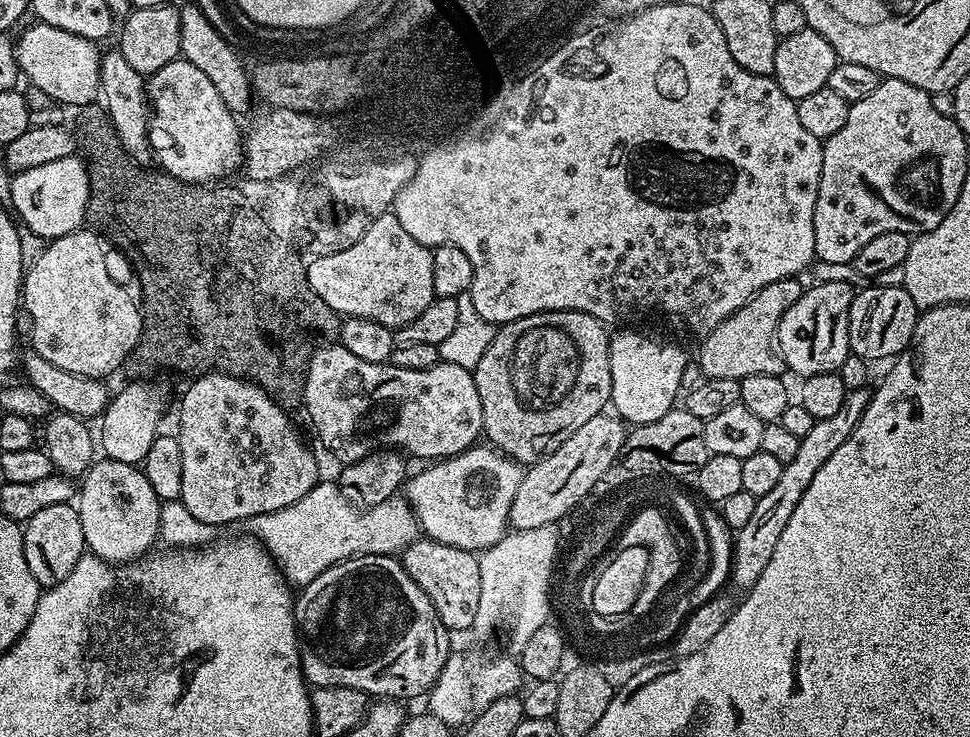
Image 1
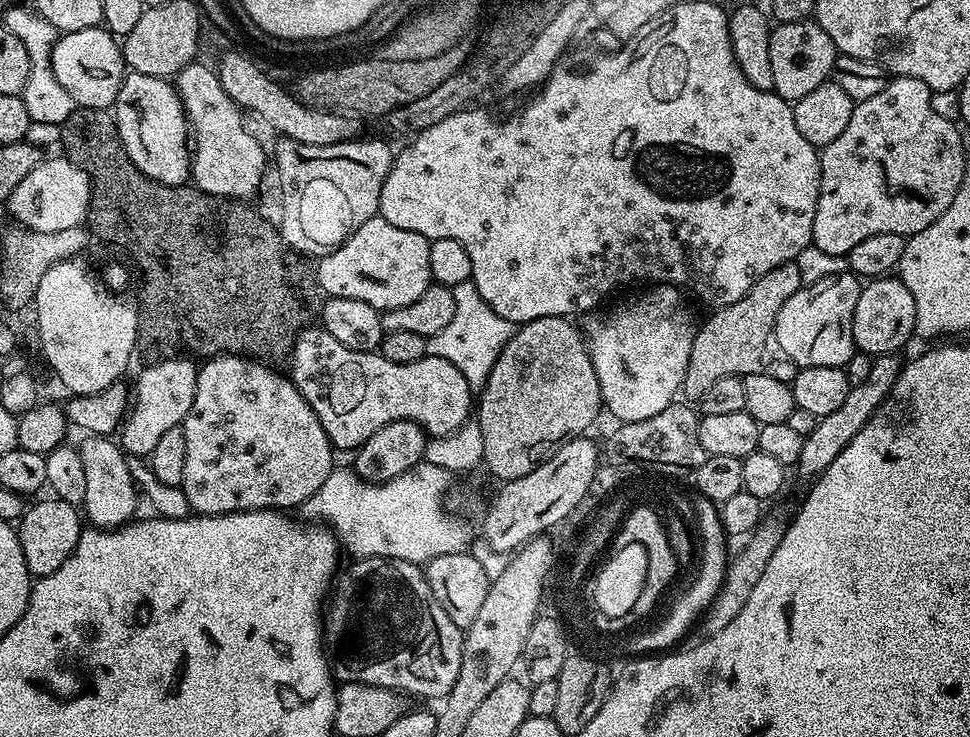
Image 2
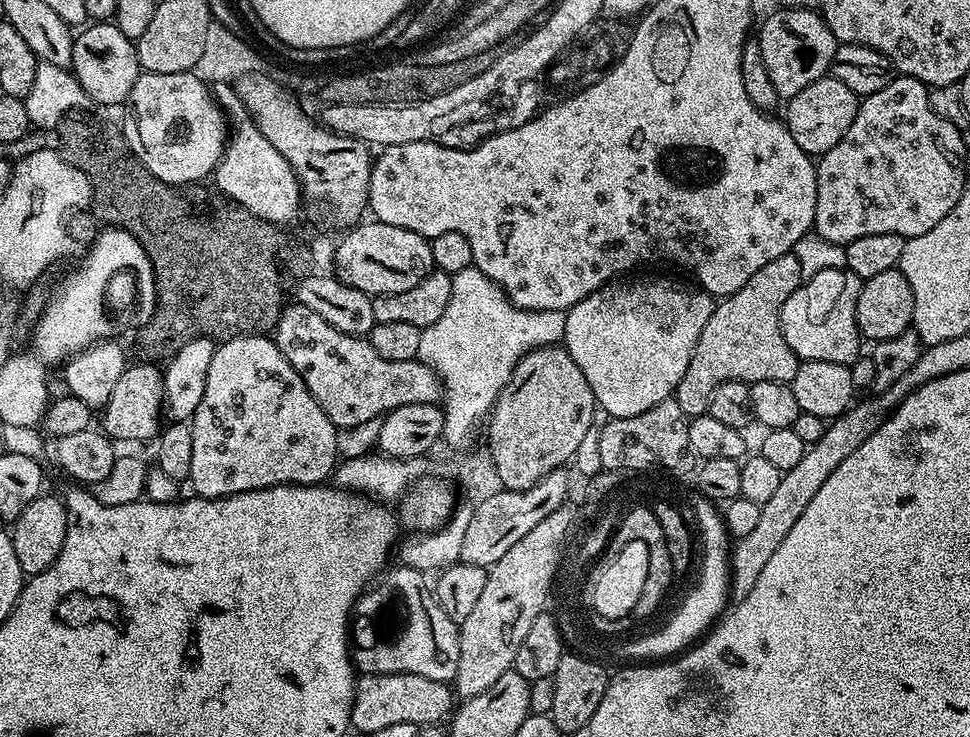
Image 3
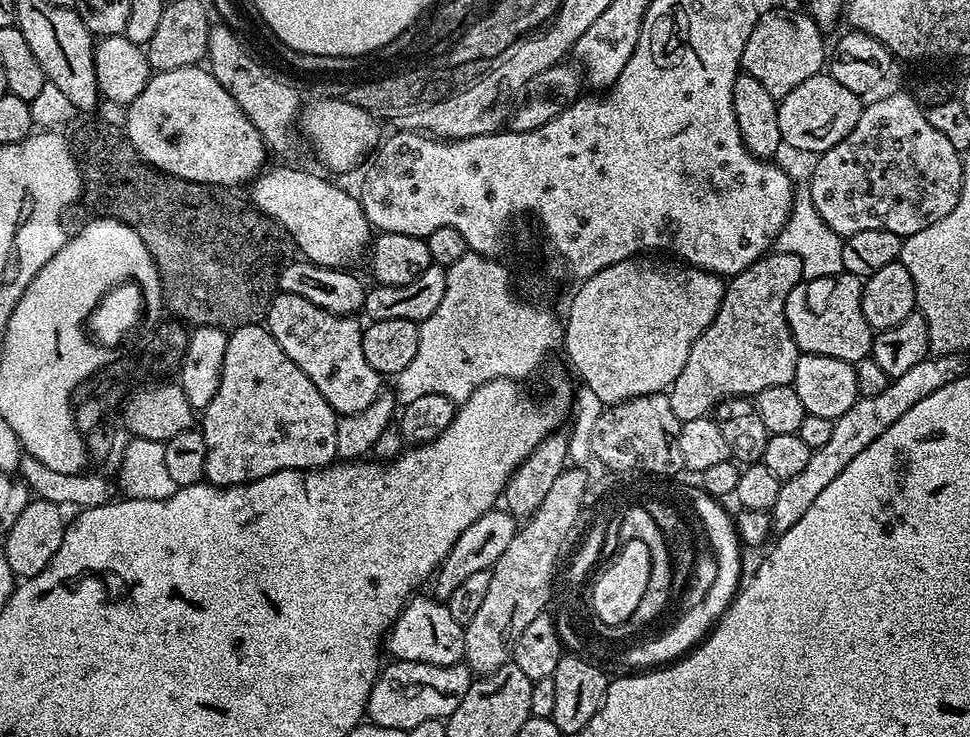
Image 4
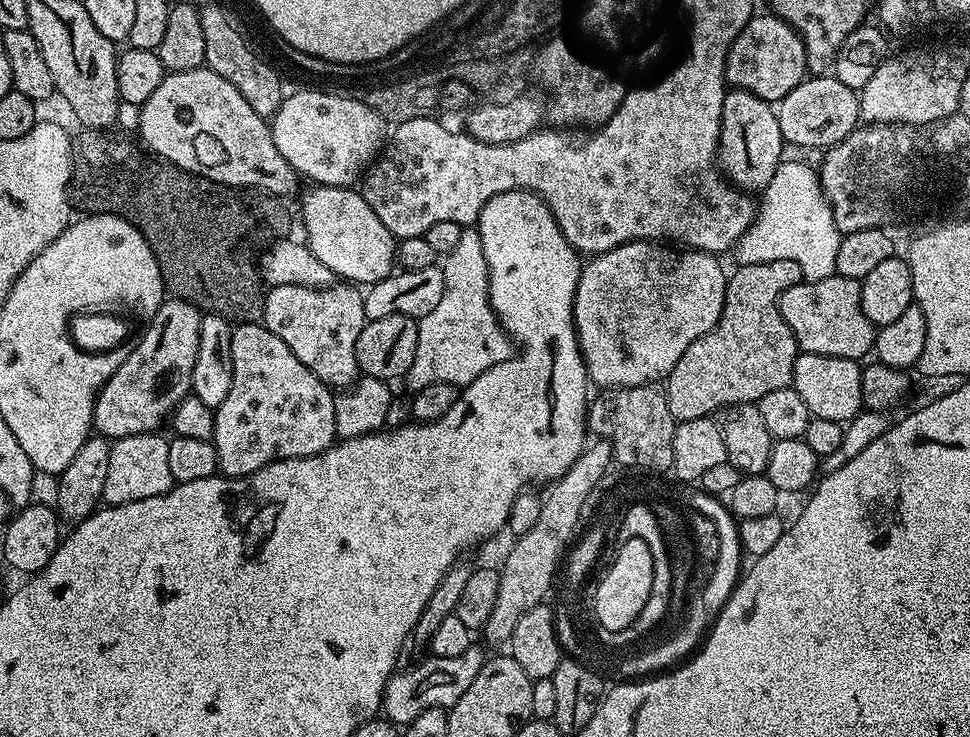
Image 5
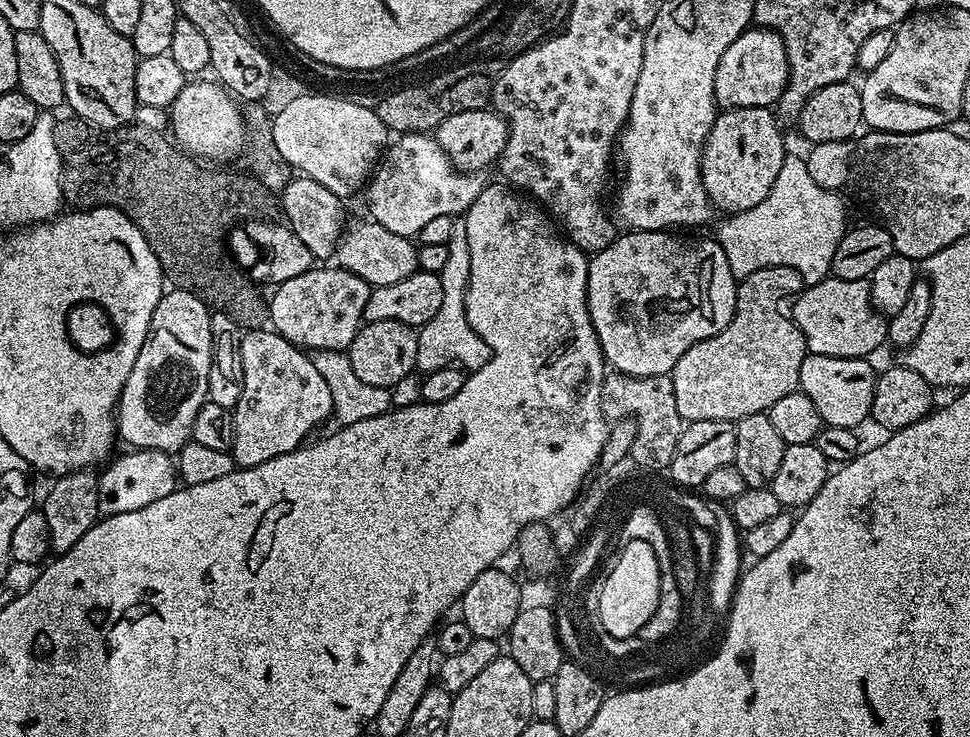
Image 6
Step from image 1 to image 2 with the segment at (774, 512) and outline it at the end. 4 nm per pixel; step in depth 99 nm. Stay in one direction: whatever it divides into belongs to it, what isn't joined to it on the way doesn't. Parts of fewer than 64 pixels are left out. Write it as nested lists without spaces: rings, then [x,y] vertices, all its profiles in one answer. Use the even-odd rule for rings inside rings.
[[[896,354],[875,357],[866,382],[851,385],[842,406],[838,406],[838,410],[834,410],[834,414],[826,414],[817,419],[814,430],[810,430],[810,434],[804,437],[802,454],[799,462],[794,466],[795,471],[800,471],[804,476],[812,476],[811,478],[819,477],[821,472],[828,469],[830,462],[834,462],[834,458],[838,458],[838,454],[842,454],[842,450],[846,450],[846,446],[854,438],[854,434],[858,434],[858,430],[862,430],[868,425],[869,420],[890,394],[894,382],[900,376],[902,367],[900,358]]]

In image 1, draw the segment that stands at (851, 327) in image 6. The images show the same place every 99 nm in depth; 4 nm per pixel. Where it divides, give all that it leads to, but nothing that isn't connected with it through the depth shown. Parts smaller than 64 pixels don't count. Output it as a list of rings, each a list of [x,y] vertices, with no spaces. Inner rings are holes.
[[[822,280],[813,285],[813,288],[805,287],[798,302],[794,302],[794,306],[790,306],[790,310],[786,310],[786,314],[782,314],[776,331],[779,359],[790,371],[797,372],[797,377],[800,378],[837,371],[850,354],[848,350],[848,315],[854,295],[853,285],[846,280]]]

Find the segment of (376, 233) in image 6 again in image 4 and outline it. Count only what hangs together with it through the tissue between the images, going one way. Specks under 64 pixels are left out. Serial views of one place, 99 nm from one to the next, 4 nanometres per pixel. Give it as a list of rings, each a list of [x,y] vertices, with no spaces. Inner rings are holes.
[[[270,168],[251,181],[251,203],[292,235],[303,259],[327,268],[347,269],[369,251],[374,229],[353,193],[351,196],[346,189],[300,168]]]

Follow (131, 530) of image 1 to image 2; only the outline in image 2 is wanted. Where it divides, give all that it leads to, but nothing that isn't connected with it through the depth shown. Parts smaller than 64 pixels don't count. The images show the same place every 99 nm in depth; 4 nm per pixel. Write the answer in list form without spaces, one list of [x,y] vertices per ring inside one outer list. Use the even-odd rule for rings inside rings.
[[[88,438],[84,445],[79,445],[78,451],[82,458],[84,471],[84,503],[83,511],[93,525],[98,528],[119,528],[121,524],[129,523],[137,515],[136,484],[132,481],[132,472],[128,469],[129,461],[119,447],[108,448],[107,439]]]

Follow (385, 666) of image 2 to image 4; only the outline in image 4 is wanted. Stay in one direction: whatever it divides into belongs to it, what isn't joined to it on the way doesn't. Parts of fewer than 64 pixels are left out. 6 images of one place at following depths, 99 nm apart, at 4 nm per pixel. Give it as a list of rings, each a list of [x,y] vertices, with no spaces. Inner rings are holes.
[[[416,594],[404,605],[398,618],[392,623],[386,637],[386,652],[392,660],[405,660],[406,662],[426,662],[430,666],[450,666],[459,664],[464,660],[464,631],[465,625],[454,622],[454,614],[450,614],[447,603],[439,602],[431,595]]]

